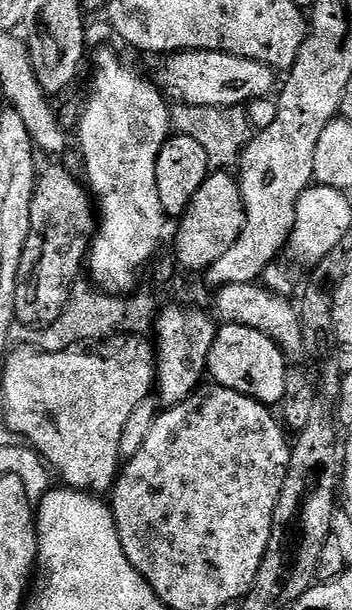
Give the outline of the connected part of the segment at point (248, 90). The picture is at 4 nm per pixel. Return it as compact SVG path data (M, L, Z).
M182 50L168 55L164 62L160 85L170 95L178 94L181 97L178 99L187 106L245 106L254 98L268 98L274 93L275 72L255 60L218 50Z

